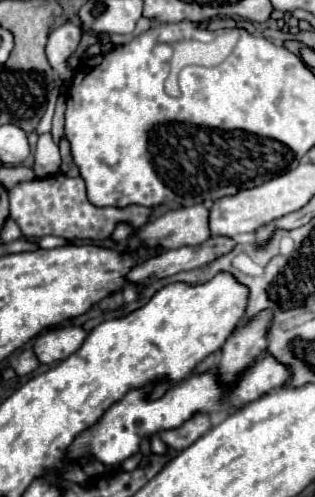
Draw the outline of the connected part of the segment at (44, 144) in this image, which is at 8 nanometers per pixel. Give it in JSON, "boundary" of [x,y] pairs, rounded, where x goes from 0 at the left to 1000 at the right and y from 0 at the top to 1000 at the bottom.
{"boundary":[[[127,270],[121,278],[121,294],[114,294],[114,310],[108,310],[108,346],[114,358],[146,358],[184,346],[190,338],[190,306],[178,286],[165,282],[165,270]]]}

